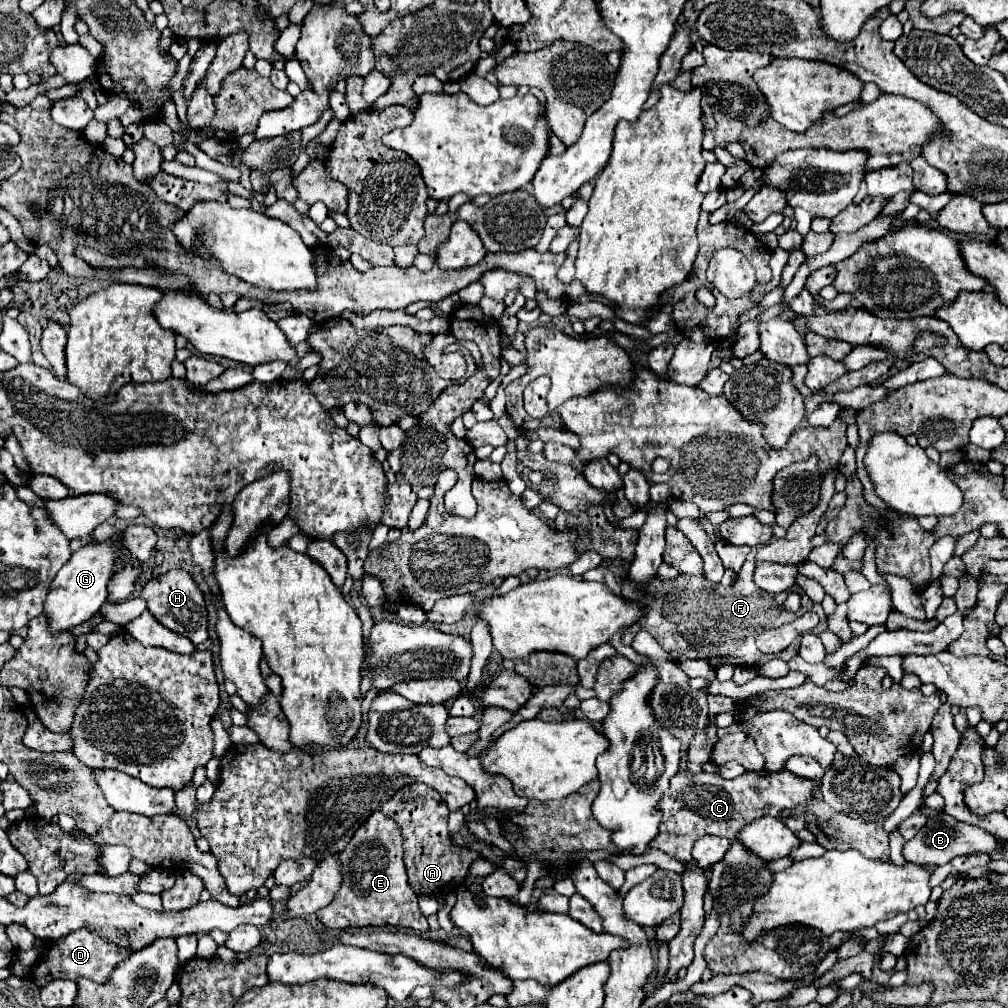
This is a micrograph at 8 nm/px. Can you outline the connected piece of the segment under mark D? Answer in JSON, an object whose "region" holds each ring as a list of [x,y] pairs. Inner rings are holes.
{"region":[[[78,929],[62,939],[48,943],[46,951],[40,955],[38,963],[32,969],[32,979],[38,987],[44,987],[48,981],[62,977],[68,977],[70,981],[78,981],[80,977],[86,977],[94,983],[108,983],[110,973],[118,967],[118,963],[126,961],[132,953],[134,953],[132,947],[122,947],[88,929]]]}

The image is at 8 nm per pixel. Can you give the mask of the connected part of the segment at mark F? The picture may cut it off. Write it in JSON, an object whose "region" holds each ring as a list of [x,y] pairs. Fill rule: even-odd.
{"region":[[[752,561],[744,563],[742,571],[730,587],[724,587],[720,583],[712,585],[702,575],[678,575],[674,581],[666,583],[656,577],[646,589],[640,585],[636,587],[636,583],[628,579],[628,583],[622,587],[622,595],[628,601],[638,601],[642,605],[644,615],[638,625],[652,633],[652,637],[662,645],[664,651],[668,651],[676,661],[706,659],[716,669],[726,663],[744,667],[764,665],[770,657],[756,649],[754,639],[768,625],[788,623],[802,613],[790,613],[784,607],[786,597],[794,591],[802,597],[802,609],[806,609],[806,605],[810,605],[812,601],[804,593],[800,593],[798,587],[792,587],[790,591],[784,591],[780,595],[756,587]]]}

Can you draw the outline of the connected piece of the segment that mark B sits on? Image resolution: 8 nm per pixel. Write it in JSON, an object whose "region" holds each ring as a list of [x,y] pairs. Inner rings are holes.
{"region":[[[936,815],[936,817],[930,817],[930,821],[920,829],[920,833],[906,841],[904,845],[904,859],[908,863],[918,863],[918,865],[946,865],[950,863],[956,855],[968,855],[968,853],[974,853],[974,851],[980,851],[980,853],[998,853],[1002,851],[1002,847],[998,845],[998,841],[986,833],[984,829],[978,829],[974,825],[966,825],[966,823],[960,823],[956,819],[952,819],[950,815]]]}

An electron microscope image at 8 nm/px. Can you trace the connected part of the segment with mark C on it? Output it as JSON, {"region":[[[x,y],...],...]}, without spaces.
{"region":[[[678,771],[670,779],[670,789],[662,795],[660,803],[656,805],[662,813],[660,831],[652,839],[648,847],[660,849],[674,857],[680,863],[688,863],[692,859],[694,843],[704,835],[720,835],[734,839],[736,831],[744,827],[744,823],[758,819],[762,815],[772,815],[784,821],[790,831],[804,829],[804,807],[812,797],[812,789],[818,781],[802,779],[792,775],[790,771],[778,773],[756,773],[746,771],[736,779],[722,779],[716,773],[690,773]]]}

